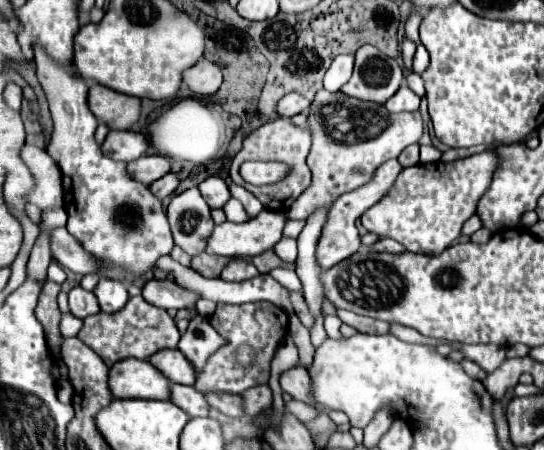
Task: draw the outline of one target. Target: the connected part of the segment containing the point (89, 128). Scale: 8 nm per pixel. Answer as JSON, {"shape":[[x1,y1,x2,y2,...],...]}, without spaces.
{"shape":[[41,50,35,52,35,62,55,124,47,152,63,174,63,196,69,216,67,230,87,254,105,264,105,270,99,272,101,278,119,280,129,286,135,278,153,270,159,256,171,252,173,238,167,214,161,200,149,192,149,186,129,176,127,164,103,156,95,140,97,118,87,106,87,82,71,76,65,68,57,68]]}

